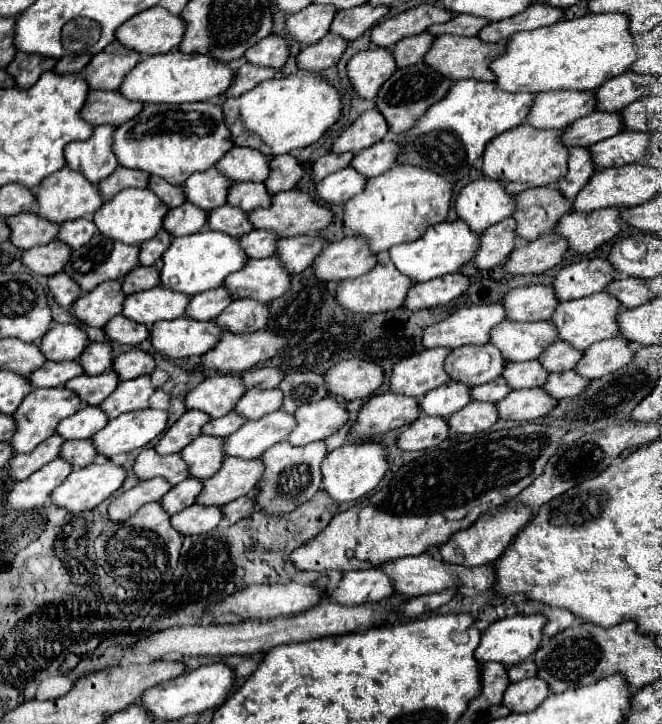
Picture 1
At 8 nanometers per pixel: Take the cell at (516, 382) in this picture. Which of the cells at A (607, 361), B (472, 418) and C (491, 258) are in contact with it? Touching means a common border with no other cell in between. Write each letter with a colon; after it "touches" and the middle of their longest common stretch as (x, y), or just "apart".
A: apart
B: apart
C: apart

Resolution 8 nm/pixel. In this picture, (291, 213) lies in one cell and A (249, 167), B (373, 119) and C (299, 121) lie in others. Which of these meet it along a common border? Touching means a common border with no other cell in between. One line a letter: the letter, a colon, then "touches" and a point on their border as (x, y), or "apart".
A: apart
B: apart
C: apart

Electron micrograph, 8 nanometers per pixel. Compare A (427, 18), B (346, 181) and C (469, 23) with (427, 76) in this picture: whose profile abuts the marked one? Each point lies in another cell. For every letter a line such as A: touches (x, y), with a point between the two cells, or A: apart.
A: apart
B: apart
C: apart

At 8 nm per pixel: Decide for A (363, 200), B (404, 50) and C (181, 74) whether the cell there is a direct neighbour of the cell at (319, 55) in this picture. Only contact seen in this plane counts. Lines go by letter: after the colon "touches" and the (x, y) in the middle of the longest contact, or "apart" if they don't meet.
A: apart
B: apart
C: apart

